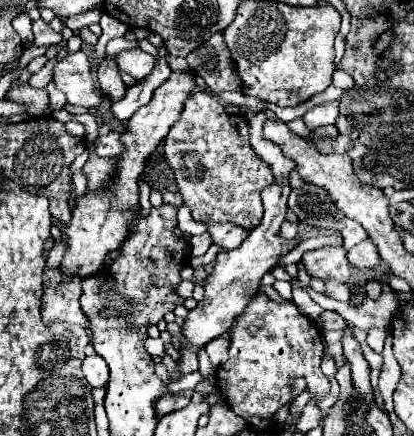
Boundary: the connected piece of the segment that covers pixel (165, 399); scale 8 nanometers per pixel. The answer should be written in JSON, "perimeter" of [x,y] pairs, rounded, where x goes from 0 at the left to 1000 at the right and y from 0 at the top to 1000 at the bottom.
{"perimeter":[[[413,897],[389,906],[384,915],[374,915],[374,952],[379,952],[379,961],[389,961],[394,952],[403,952],[413,943],[428,943],[437,933],[447,933],[447,911],[413,906]]]}

